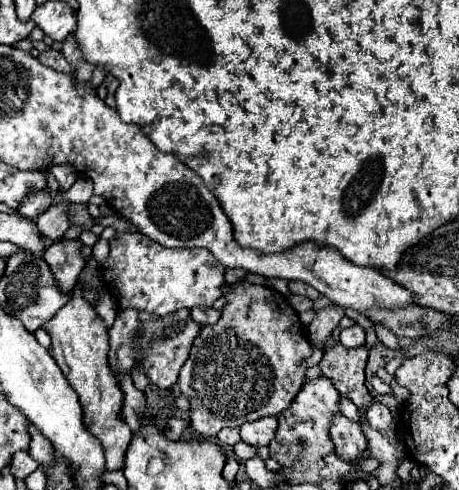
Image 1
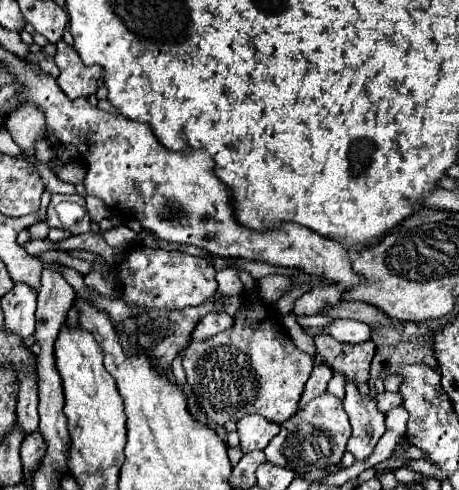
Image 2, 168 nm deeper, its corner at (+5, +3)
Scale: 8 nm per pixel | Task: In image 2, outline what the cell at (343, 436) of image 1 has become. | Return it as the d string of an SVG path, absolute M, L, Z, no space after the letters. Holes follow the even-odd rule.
M326 392L314 398L302 412L294 414L290 420L280 424L278 436L266 446L264 454L268 462L290 468L296 474L302 474L302 466L326 468L330 464L340 462L342 454L346 452L348 438L350 438L350 422L348 414L342 408L342 400Z

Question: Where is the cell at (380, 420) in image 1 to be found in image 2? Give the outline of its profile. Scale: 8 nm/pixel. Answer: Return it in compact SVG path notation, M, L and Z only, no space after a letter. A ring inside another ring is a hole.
M380 392L380 394L374 396L374 400L376 400L376 404L378 404L378 410L384 412L384 414L386 414L390 408L402 404L400 392Z

